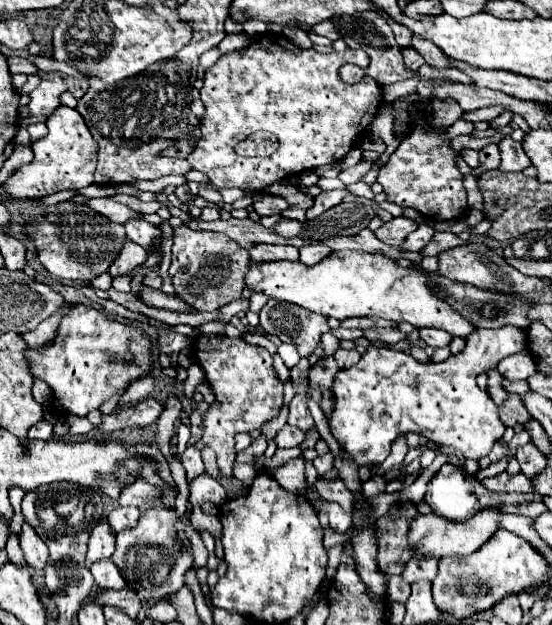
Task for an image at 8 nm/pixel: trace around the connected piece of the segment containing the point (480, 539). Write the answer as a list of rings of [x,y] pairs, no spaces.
[[[483,509],[481,513],[473,515],[467,521],[461,521],[461,523],[445,521],[445,517],[439,517],[435,513],[417,515],[413,519],[413,525],[409,527],[409,545],[413,545],[413,557],[443,559],[449,555],[471,555],[499,529],[501,515],[503,513],[499,509]]]

